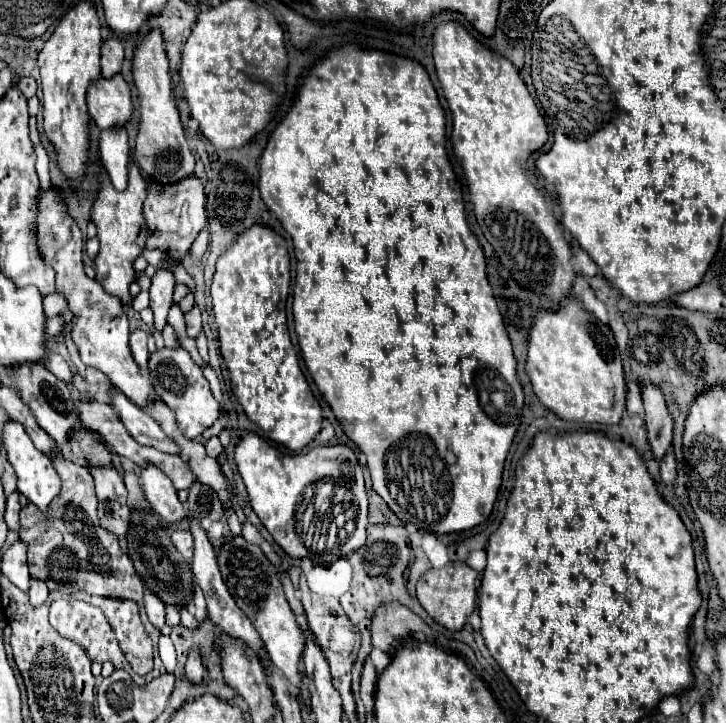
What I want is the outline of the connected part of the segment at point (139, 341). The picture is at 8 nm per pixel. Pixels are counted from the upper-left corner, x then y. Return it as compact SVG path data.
M135 330L131 334L131 352L133 352L133 358L137 360L139 368L141 370L147 370L147 364L149 364L149 350L147 350L147 334L143 330Z

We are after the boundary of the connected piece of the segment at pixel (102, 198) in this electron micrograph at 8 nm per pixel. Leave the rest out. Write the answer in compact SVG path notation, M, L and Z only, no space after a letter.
M132 160L129 162L129 186L125 192L117 192L107 178L107 174L101 174L101 190L93 204L91 222L97 226L97 238L101 242L101 250L94 259L95 278L105 288L105 292L117 296L121 304L131 306L133 296L129 294L129 284L135 280L133 262L141 256L145 248L147 238L147 224L143 218L143 200L147 198L147 184L143 176L139 174L138 167Z

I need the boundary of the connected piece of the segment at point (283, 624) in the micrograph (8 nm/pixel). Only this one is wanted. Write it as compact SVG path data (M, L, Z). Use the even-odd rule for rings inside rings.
M237 536L229 542L225 542L217 552L217 560L219 560L219 568L223 574L225 586L229 588L237 606L249 616L251 624L265 640L265 646L267 646L267 652L273 660L273 664L277 664L277 668L285 674L289 684L299 690L301 676L303 676L301 660L303 660L305 632L299 626L295 614L291 612L291 608L285 600L277 568L267 560L267 556L263 554L263 550L257 544L249 544L243 536Z

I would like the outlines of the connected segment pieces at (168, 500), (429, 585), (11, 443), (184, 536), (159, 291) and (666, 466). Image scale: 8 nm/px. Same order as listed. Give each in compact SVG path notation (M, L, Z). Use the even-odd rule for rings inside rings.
M149 464L141 468L139 478L141 478L141 488L149 504L167 524L177 524L187 516L187 510L181 504L173 482L159 468Z
M453 562L453 572L449 568L441 570L427 570L419 582L417 582L417 598L425 612L443 628L455 632L461 630L467 624L467 618L475 610L475 598L477 598L477 572L467 566L465 562Z
M7 422L3 430L3 444L7 450L7 458L17 474L17 488L29 502L33 502L41 512L47 512L51 500L61 492L61 478L53 468L51 458L47 458L41 450L37 450L27 434L27 430L19 422Z
M175 530L171 534L171 540L173 540L175 548L185 556L185 560L191 562L193 560L193 536L191 536L191 532L187 532L187 530Z
M157 270L157 274L151 278L151 304L149 308L153 310L153 324L157 332L163 332L167 324L167 312L173 304L173 286L175 278L169 270Z
M673 448L667 450L667 454L663 456L661 460L661 478L667 486L673 486L673 480L675 480L675 454L673 454Z

